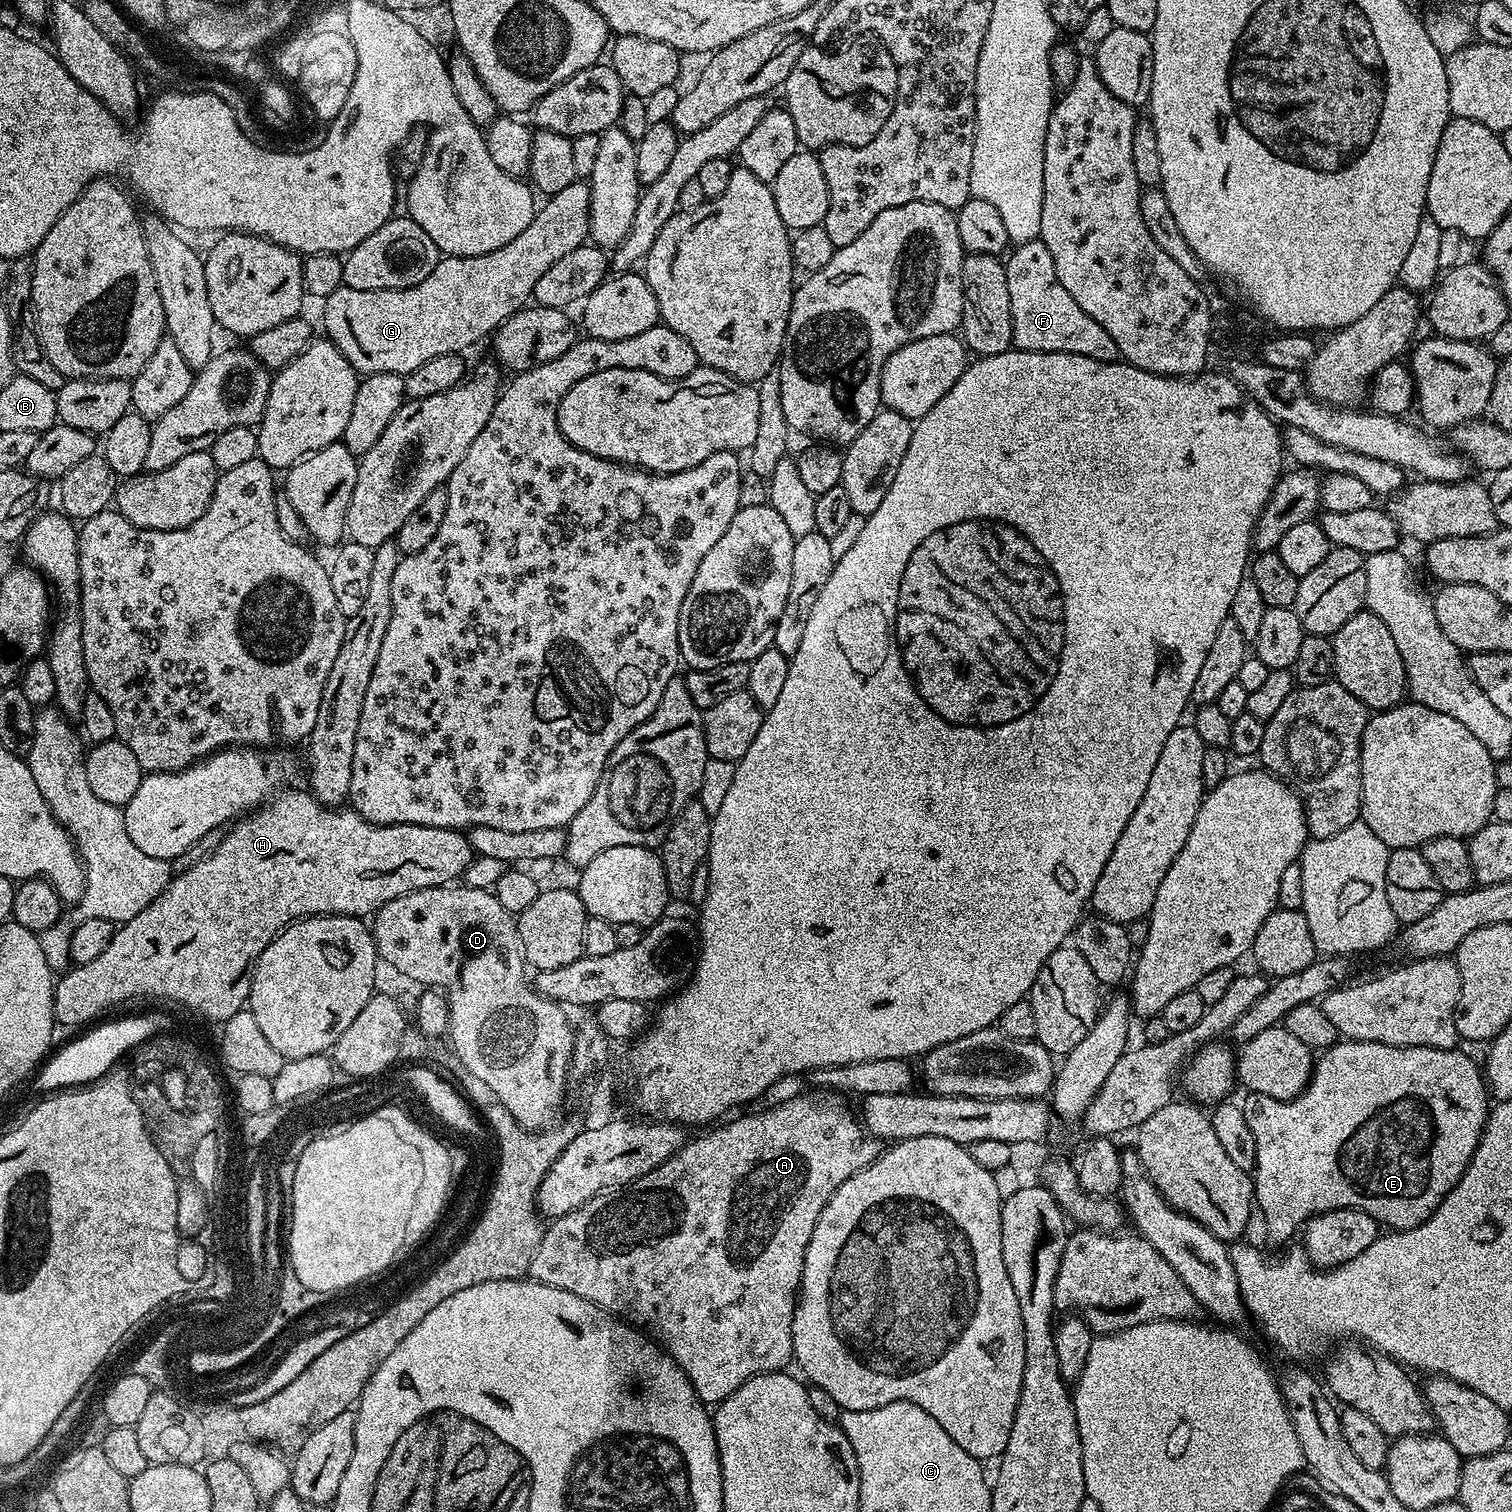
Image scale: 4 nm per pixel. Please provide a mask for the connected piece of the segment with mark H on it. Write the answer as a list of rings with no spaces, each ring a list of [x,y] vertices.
[[[288,788],[285,792],[277,791],[267,802],[259,805],[255,810],[241,815],[225,831],[221,844],[213,852],[204,856],[189,869],[177,871],[163,894],[154,898],[154,902],[144,904],[141,907],[141,912],[139,910],[133,911],[125,919],[129,920],[124,925],[121,923],[117,927],[114,938],[110,938],[110,946],[106,946],[106,950],[102,950],[102,954],[98,954],[98,958],[94,958],[94,962],[69,967],[61,975],[65,976],[61,980],[59,977],[54,984],[52,1005],[54,1006],[57,1025],[63,1026],[65,1024],[68,1028],[76,1028],[79,1024],[91,1025],[103,1017],[100,1015],[111,1004],[124,1004],[127,1000],[138,999],[139,996],[153,996],[156,1000],[173,1000],[174,1003],[181,1004],[182,1007],[189,1008],[190,1011],[197,1012],[198,1015],[205,1016],[208,1020],[217,1020],[217,1022],[229,1020],[247,1005],[250,986],[252,985],[250,969],[262,954],[262,950],[266,950],[266,946],[270,946],[270,942],[283,928],[295,924],[297,920],[306,916],[371,917],[382,906],[386,906],[386,902],[390,902],[402,894],[410,894],[423,888],[448,886],[459,881],[474,858],[470,842],[463,831],[454,828],[418,826],[417,824],[372,824],[360,817],[357,812],[333,810],[324,804],[319,804],[312,797],[311,791],[301,788]]]

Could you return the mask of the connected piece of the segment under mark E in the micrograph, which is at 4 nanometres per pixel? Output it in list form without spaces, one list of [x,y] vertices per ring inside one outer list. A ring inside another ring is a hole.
[[[1344,1040],[1319,1053],[1312,1069],[1312,1081],[1304,1087],[1304,1092],[1300,1096],[1295,1096],[1292,1100],[1279,1100],[1257,1092],[1248,1092],[1245,1095],[1242,1107],[1246,1114],[1246,1122],[1250,1122],[1250,1130],[1254,1130],[1254,1142],[1258,1146],[1254,1169],[1254,1204],[1259,1215],[1260,1212],[1264,1215],[1268,1236],[1274,1243],[1280,1244],[1283,1240],[1290,1239],[1295,1232],[1297,1235],[1298,1229],[1307,1224],[1310,1217],[1335,1208],[1366,1210],[1366,1214],[1373,1216],[1388,1230],[1416,1228],[1432,1217],[1436,1207],[1444,1201],[1449,1190],[1460,1181],[1466,1166],[1472,1160],[1490,1111],[1490,1103],[1488,1104],[1490,1093],[1481,1065],[1477,1061],[1475,1064],[1466,1053],[1460,1051],[1456,1048],[1423,1048],[1422,1046],[1399,1048],[1365,1040]]]

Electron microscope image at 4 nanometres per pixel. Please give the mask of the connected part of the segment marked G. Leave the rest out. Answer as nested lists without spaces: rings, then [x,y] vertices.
[[[577,182],[566,186],[566,190],[558,190],[558,194],[549,196],[543,201],[545,203],[544,209],[541,207],[535,213],[533,221],[530,222],[526,230],[523,230],[522,234],[518,234],[513,241],[507,242],[506,245],[499,247],[492,253],[478,254],[476,257],[445,255],[438,262],[438,266],[434,266],[434,270],[430,270],[430,274],[426,278],[422,278],[422,282],[418,282],[418,286],[395,288],[394,290],[378,290],[377,292],[374,290],[354,290],[347,286],[334,290],[334,294],[330,294],[322,304],[322,308],[324,308],[324,328],[328,331],[325,332],[327,339],[335,344],[336,349],[352,363],[353,368],[360,374],[370,372],[399,372],[407,374],[418,370],[418,366],[422,366],[422,362],[430,362],[430,358],[438,358],[438,354],[463,353],[465,351],[464,348],[478,343],[483,336],[485,338],[491,337],[502,322],[506,322],[513,314],[525,307],[533,299],[532,291],[538,282],[538,278],[542,278],[542,274],[546,274],[546,270],[550,270],[550,266],[554,266],[554,262],[558,262],[558,258],[570,254],[570,250],[574,250],[578,245],[585,243],[589,239],[588,215],[590,214],[590,192],[591,187],[584,182]]]

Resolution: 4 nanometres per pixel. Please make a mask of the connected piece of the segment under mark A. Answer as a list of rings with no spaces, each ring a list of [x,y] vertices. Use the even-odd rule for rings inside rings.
[[[812,1090],[809,1096],[792,1096],[765,1112],[752,1112],[737,1120],[729,1119],[724,1122],[729,1124],[721,1123],[716,1126],[721,1128],[713,1127],[708,1130],[713,1132],[708,1132],[697,1140],[689,1139],[669,1160],[650,1170],[650,1174],[642,1174],[642,1178],[625,1184],[623,1188],[609,1188],[606,1192],[599,1192],[582,1206],[570,1210],[570,1214],[555,1217],[545,1227],[542,1242],[538,1242],[538,1250],[534,1250],[534,1258],[530,1258],[527,1275],[540,1284],[578,1294],[578,1298],[586,1298],[586,1302],[606,1310],[611,1316],[617,1316],[625,1324],[643,1330],[674,1358],[674,1362],[684,1371],[686,1378],[690,1378],[698,1398],[706,1406],[715,1406],[730,1398],[730,1394],[734,1394],[734,1390],[738,1390],[738,1386],[742,1386],[750,1378],[787,1369],[787,1364],[791,1365],[794,1360],[792,1327],[800,1279],[804,1273],[806,1246],[814,1234],[814,1226],[826,1202],[830,1202],[834,1190],[838,1190],[842,1182],[872,1164],[882,1152],[876,1137],[864,1131],[857,1113],[853,1109],[851,1112],[840,1100],[843,1099],[837,1093]]]

